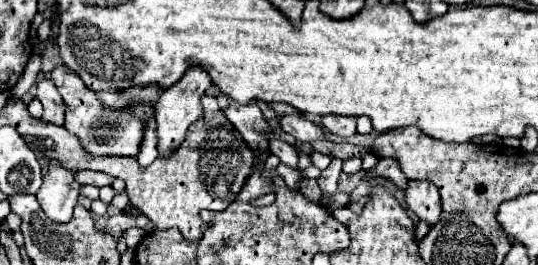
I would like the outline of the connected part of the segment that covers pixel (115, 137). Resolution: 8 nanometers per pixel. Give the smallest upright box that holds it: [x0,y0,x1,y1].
[51,65,143,157]

